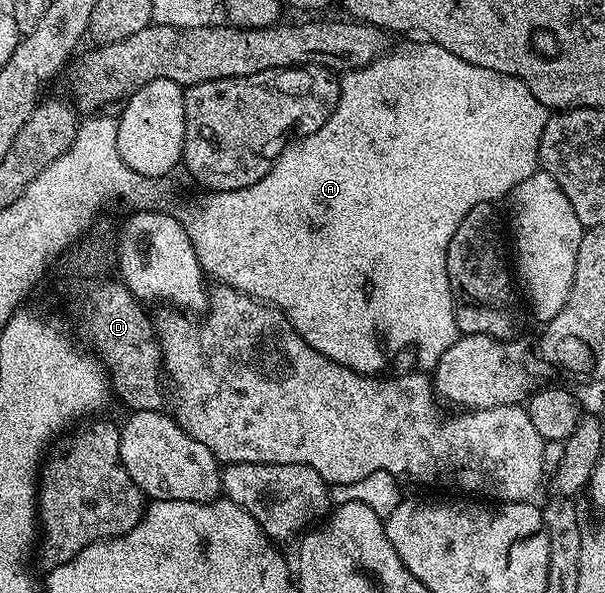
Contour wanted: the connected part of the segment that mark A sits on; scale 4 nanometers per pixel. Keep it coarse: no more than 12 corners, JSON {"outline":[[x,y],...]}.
{"outline":[[438,44],[341,77],[206,220],[211,281],[381,373],[551,113]]}

